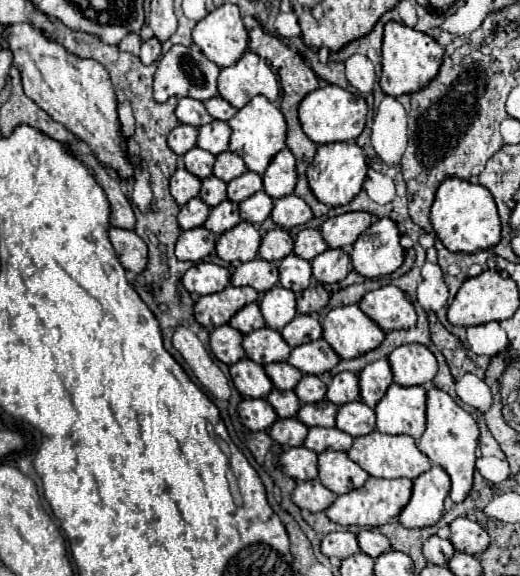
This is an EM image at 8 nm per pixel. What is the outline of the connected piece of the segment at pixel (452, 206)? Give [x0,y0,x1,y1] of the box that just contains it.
[431,177,501,253]

